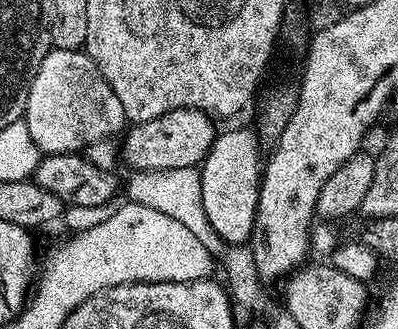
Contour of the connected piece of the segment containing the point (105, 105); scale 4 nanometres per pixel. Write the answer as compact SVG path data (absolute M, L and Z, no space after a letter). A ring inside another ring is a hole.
M54 48L40 62L40 70L30 84L30 93L26 103L25 122L32 133L32 142L36 142L39 153L77 152L81 153L88 145L101 140L116 137L127 127L124 106L120 106L120 98L108 86L108 82L100 74L97 64L91 56L82 50L64 50Z

